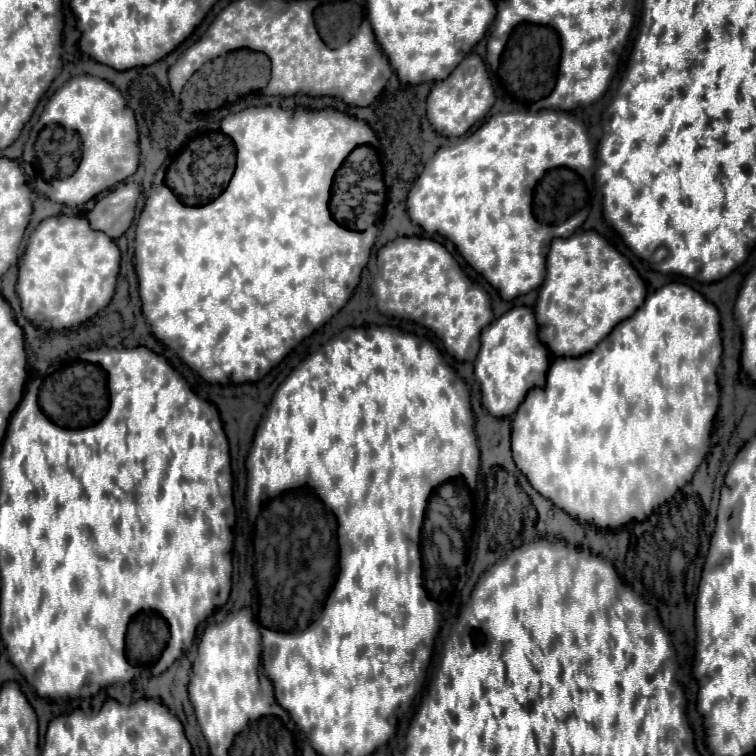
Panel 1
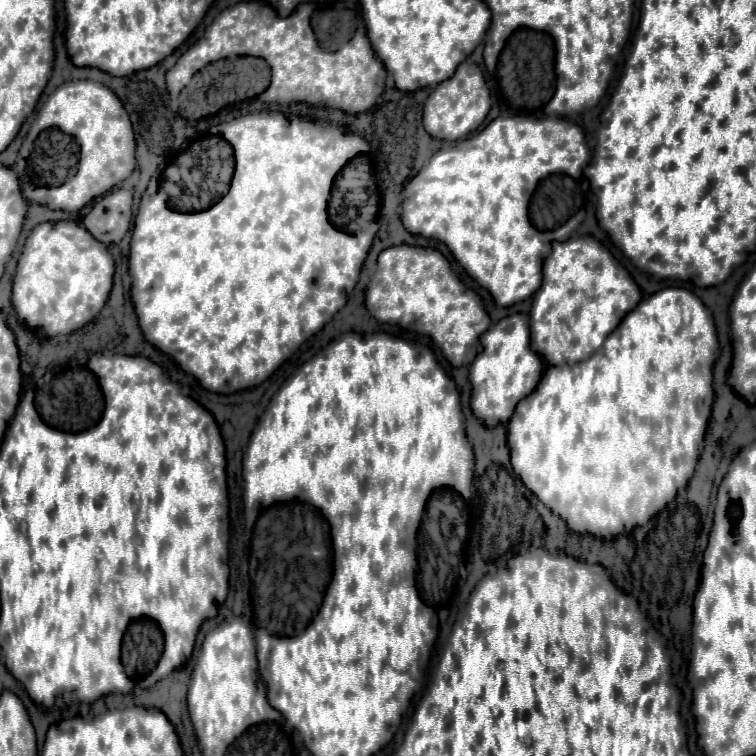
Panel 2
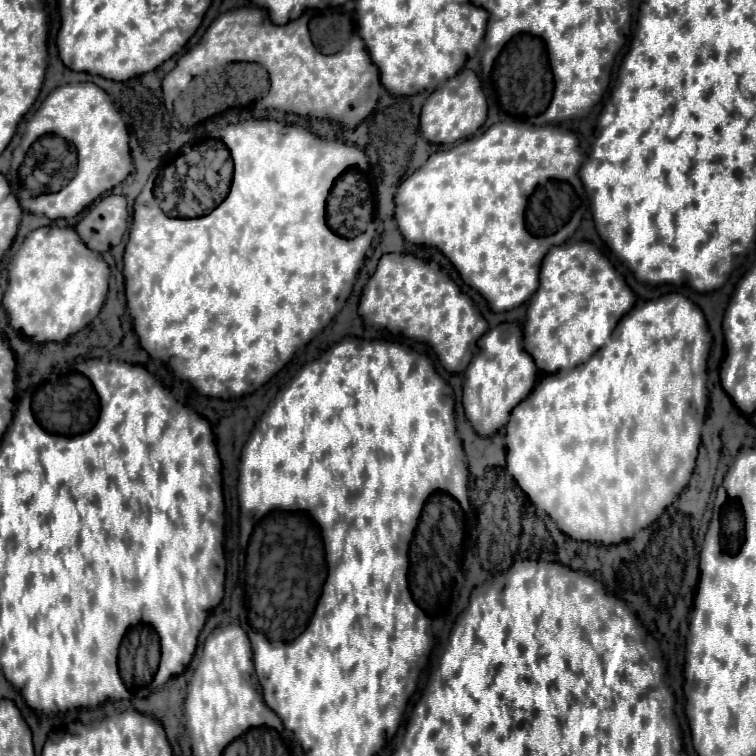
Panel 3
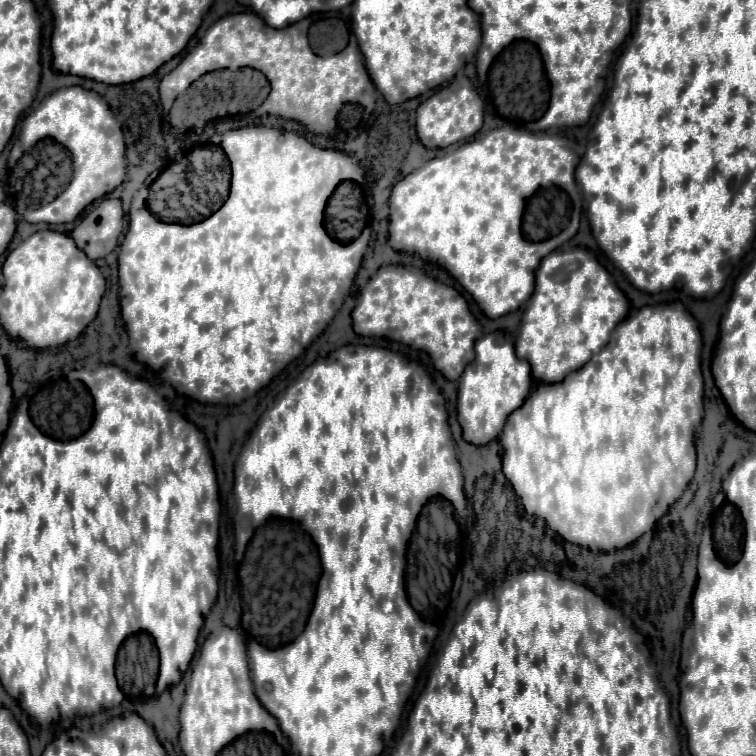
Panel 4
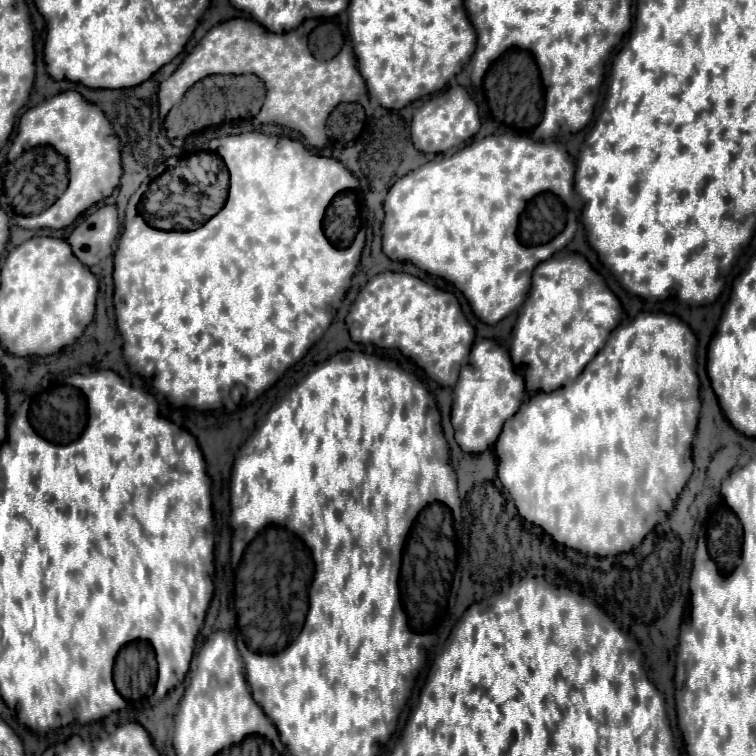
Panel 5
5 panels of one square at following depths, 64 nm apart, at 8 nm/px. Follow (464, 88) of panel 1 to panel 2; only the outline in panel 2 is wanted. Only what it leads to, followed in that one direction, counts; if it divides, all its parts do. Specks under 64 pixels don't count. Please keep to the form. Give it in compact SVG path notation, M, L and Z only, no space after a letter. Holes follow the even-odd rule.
M462 62L454 76L440 82L424 104L424 128L430 136L440 140L458 140L476 130L490 112L490 90L482 70L474 62Z

